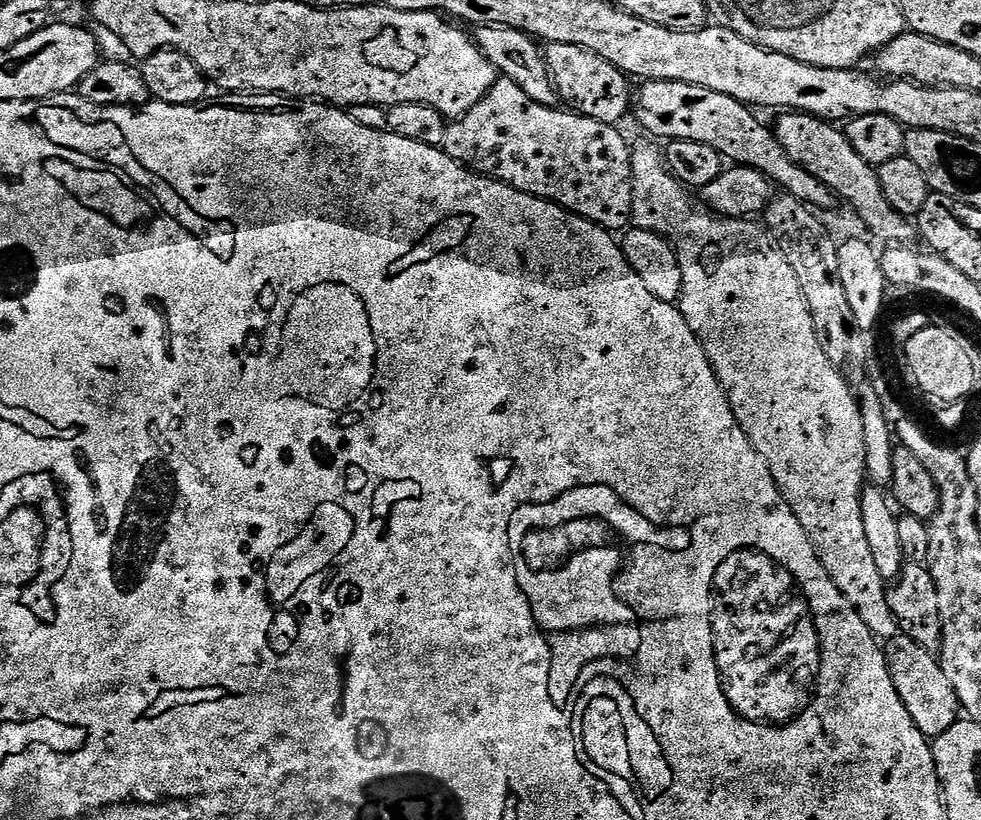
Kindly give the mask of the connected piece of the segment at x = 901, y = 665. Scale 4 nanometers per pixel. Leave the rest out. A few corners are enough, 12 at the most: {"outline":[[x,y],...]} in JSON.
{"outline":[[891,653],[888,669],[914,726],[935,738],[962,712],[935,659]]}

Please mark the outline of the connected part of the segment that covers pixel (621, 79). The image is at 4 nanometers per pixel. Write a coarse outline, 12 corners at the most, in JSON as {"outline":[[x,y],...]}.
{"outline":[[587,47],[550,60],[561,98],[619,125],[634,104],[629,77]]}

